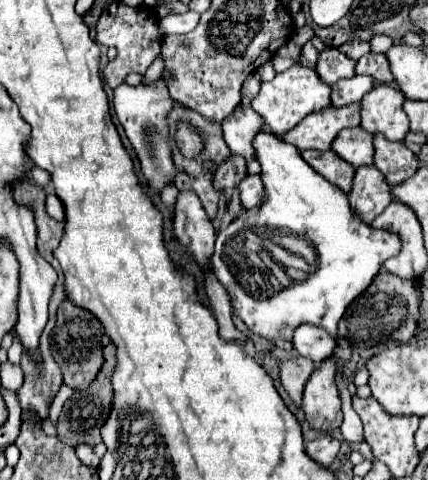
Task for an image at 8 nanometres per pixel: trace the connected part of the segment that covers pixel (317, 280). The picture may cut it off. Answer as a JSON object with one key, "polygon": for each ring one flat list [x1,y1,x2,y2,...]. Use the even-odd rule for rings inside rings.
{"polygon":[[259,131,259,135,255,135,255,139,253,139,253,147,255,147,255,157,261,165,261,181,265,187,263,203,255,209,241,213,239,217,235,217,229,223,227,229,221,229,217,233,215,253,211,257,213,271,221,279,225,289,229,291,231,305,237,311,237,315,245,321,245,325,257,337,263,337,269,341,277,341,277,339,291,341,295,327,299,327,303,323,311,323,311,325,323,327,325,331,336,338,337,323,343,317,347,305,371,285,371,281,379,273,383,261,393,257,399,251,401,241,391,231,379,231,379,229,371,229,369,225,365,225,355,215,355,211,349,207,347,195,343,191,339,191,339,187,327,183,327,179,323,179,317,171,311,171,311,167,307,167,307,163,303,163,299,149,295,149,293,145,283,143,279,137,275,137,267,131],[277,229,287,229,299,236,311,231,311,245,317,251,317,269,311,273,311,277,287,287,287,291,275,291,277,283,273,285,269,279,265,279,263,271,249,269,251,263,247,259,243,259,243,263,237,263,237,257,245,257,245,255,249,255,251,259,255,259,255,255,257,255,255,263,263,263,263,255,267,251,265,239,271,233,275,233]]}

